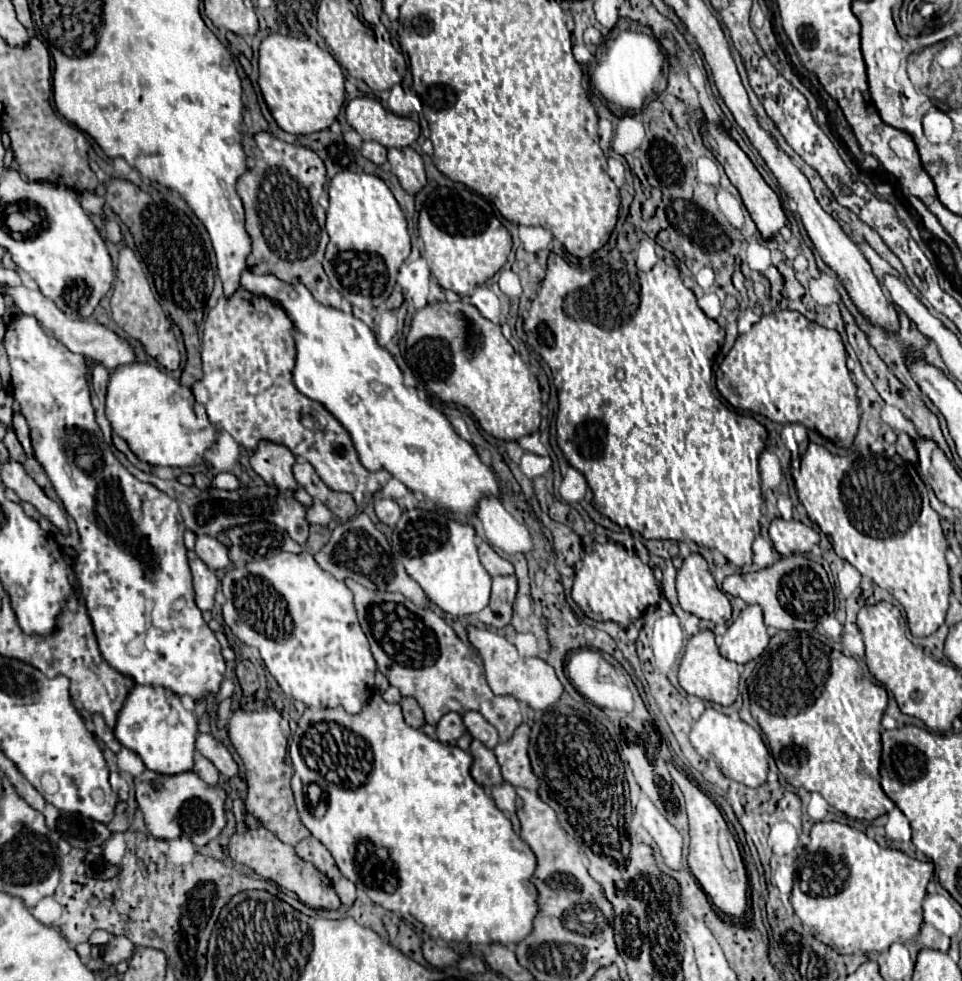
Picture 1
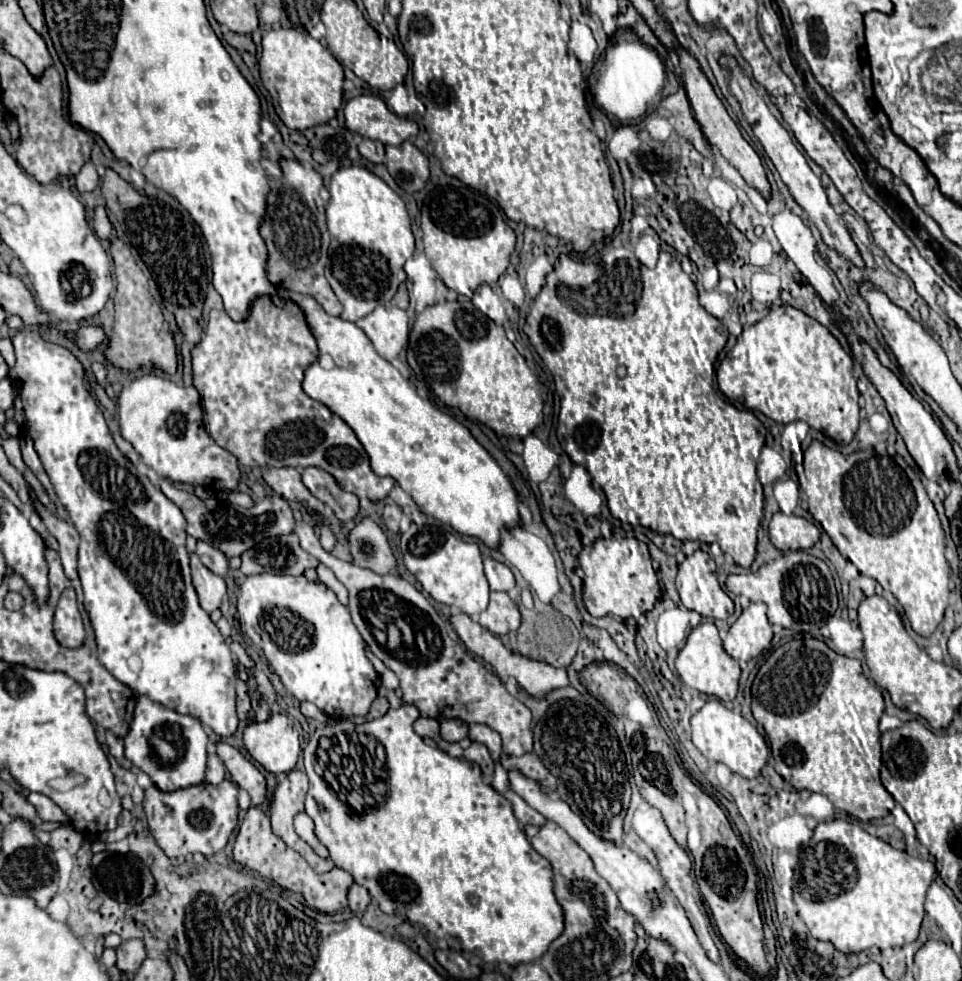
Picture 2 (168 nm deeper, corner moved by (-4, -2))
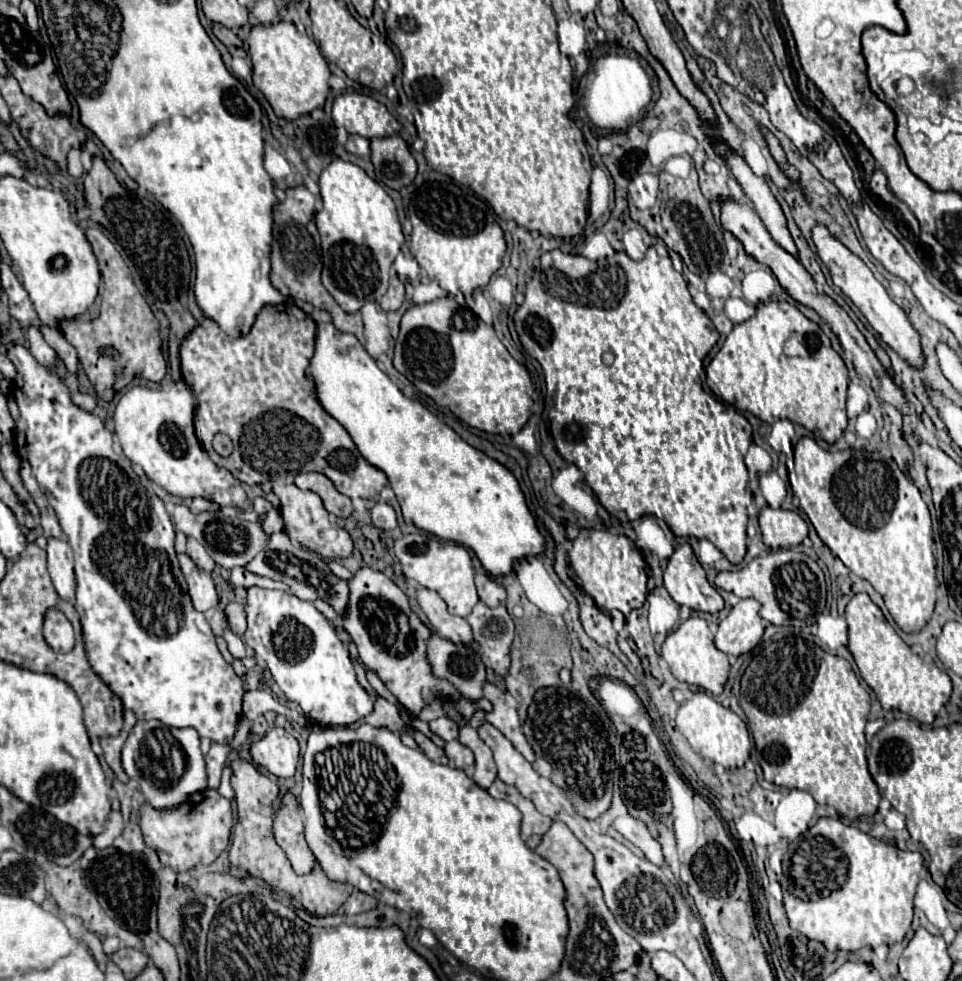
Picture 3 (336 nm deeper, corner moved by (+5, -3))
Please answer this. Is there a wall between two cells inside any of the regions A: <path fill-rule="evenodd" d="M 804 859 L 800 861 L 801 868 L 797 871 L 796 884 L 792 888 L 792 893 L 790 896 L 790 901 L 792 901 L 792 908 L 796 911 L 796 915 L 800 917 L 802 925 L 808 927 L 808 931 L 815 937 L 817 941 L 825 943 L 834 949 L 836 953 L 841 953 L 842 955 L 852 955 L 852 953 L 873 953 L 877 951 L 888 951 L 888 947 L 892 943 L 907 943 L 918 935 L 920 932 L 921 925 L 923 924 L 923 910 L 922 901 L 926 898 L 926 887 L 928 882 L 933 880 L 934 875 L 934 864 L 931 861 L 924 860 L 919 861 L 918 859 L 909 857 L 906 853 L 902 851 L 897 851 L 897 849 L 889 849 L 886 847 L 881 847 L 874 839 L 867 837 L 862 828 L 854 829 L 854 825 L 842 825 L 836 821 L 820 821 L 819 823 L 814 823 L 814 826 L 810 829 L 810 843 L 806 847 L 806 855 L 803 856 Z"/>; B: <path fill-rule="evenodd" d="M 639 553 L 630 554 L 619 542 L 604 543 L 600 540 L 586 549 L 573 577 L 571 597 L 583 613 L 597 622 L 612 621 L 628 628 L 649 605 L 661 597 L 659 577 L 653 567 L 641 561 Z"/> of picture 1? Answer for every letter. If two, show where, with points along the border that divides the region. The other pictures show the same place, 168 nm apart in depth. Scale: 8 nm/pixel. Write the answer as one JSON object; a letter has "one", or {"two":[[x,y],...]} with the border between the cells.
{"A":"one","B":"one"}

